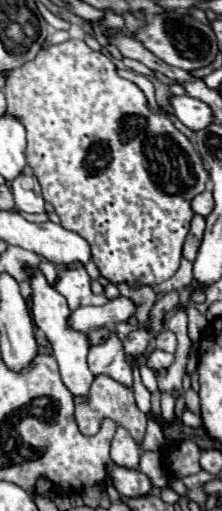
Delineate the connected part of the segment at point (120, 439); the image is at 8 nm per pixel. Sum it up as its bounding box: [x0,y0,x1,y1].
[110,427,140,469]

